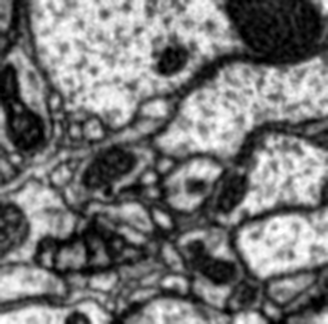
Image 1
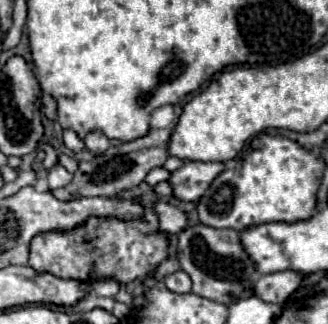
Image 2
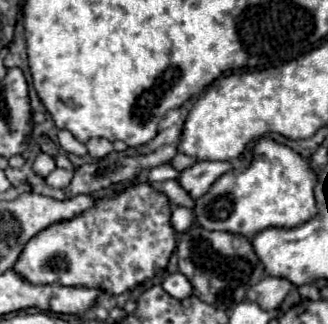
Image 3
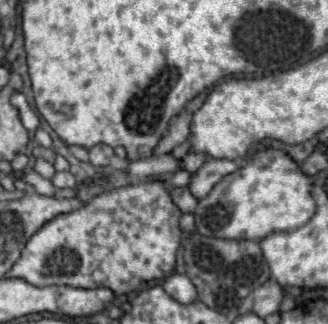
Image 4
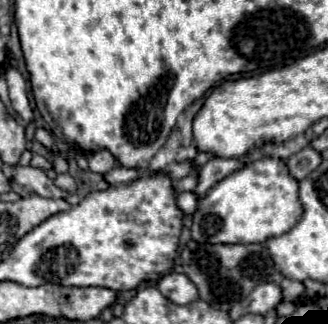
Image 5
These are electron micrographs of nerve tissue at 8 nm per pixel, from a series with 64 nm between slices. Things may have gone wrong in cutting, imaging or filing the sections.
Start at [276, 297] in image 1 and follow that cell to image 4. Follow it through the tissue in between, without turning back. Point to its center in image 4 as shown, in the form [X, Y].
[266, 300]

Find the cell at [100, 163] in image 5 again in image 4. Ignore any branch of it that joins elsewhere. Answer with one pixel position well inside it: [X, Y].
[99, 155]

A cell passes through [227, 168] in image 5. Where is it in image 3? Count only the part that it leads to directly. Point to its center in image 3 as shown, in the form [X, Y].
[197, 180]

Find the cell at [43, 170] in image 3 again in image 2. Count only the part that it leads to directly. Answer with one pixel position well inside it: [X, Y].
[50, 162]

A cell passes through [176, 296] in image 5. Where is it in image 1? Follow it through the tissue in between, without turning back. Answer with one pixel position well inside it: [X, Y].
[176, 283]

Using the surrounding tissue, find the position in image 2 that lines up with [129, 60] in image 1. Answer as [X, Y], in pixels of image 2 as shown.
[130, 59]

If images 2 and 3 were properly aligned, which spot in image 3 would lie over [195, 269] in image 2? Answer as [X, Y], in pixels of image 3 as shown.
[195, 270]

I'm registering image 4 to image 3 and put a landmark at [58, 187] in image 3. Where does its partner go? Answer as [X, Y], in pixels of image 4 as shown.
[58, 186]

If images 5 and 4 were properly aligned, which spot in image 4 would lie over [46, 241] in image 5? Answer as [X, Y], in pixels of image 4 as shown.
[53, 243]

